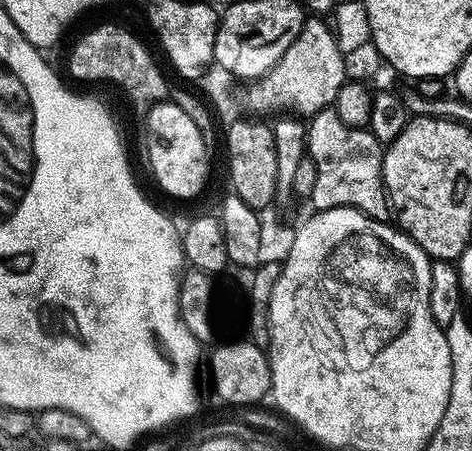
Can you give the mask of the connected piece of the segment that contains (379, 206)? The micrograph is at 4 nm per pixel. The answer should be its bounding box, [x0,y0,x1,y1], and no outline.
[306,106,392,223]

